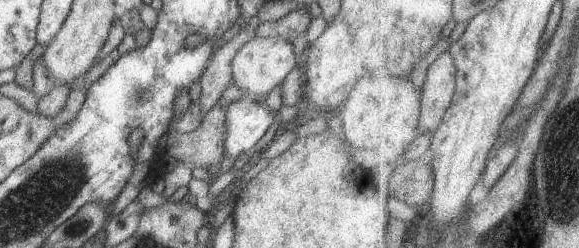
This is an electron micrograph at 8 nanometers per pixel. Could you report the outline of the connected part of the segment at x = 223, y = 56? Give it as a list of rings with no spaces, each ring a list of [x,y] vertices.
[[[257,18],[242,23],[240,32],[213,52],[207,67],[200,74],[198,81],[201,84],[201,95],[198,105],[203,118],[208,110],[219,104],[221,94],[232,80],[232,58],[247,41],[256,36],[257,24]]]

